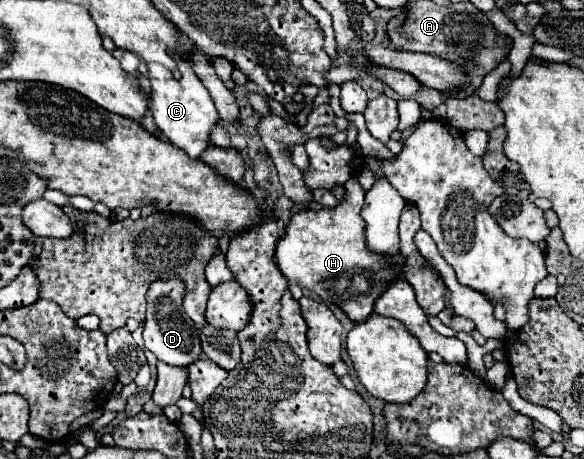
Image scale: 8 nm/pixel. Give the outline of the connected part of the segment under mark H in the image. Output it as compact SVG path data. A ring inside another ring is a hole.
M356 178L348 180L348 192L344 200L334 208L320 208L320 210L304 210L292 216L290 226L286 228L286 234L278 240L276 246L276 262L282 274L288 278L288 282L300 284L308 288L308 292L316 294L324 302L332 302L340 306L340 310L354 322L366 322L368 316L374 310L374 302L378 296L386 292L386 288L394 282L394 278L400 278L406 270L406 258L400 254L398 258L384 258L382 254L374 254L366 246L366 224L360 218L360 208L364 202L364 188Z

